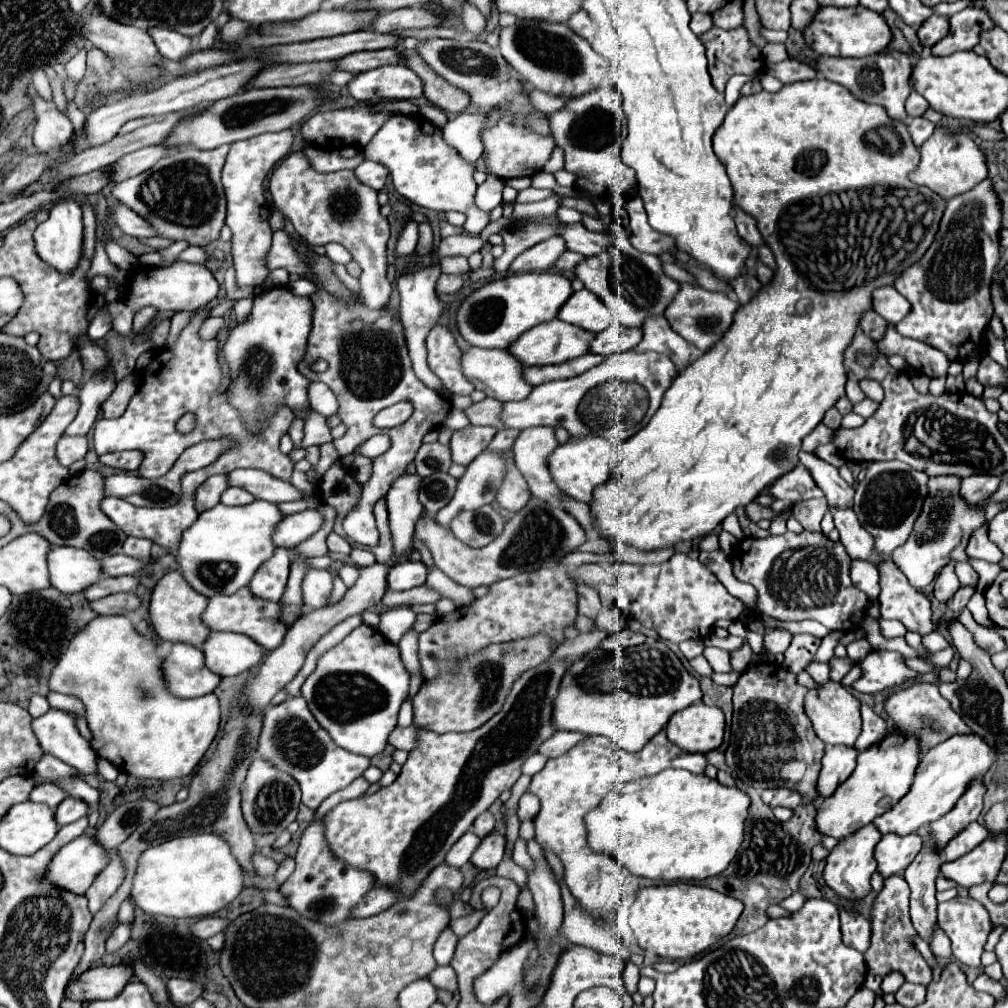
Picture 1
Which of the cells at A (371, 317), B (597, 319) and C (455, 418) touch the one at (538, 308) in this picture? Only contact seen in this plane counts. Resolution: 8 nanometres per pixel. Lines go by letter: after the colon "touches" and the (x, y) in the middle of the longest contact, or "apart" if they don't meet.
A: apart
B: touches (563, 304)
C: apart

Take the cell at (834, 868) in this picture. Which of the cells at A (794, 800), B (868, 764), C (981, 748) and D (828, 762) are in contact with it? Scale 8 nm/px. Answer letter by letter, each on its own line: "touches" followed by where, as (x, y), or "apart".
A: apart
B: touches (855, 831)
C: touches (877, 829)
D: apart

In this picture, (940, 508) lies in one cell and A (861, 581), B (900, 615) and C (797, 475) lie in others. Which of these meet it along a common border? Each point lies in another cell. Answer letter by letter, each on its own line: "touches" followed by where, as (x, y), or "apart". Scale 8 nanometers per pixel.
A: apart
B: touches (905, 575)
C: apart

